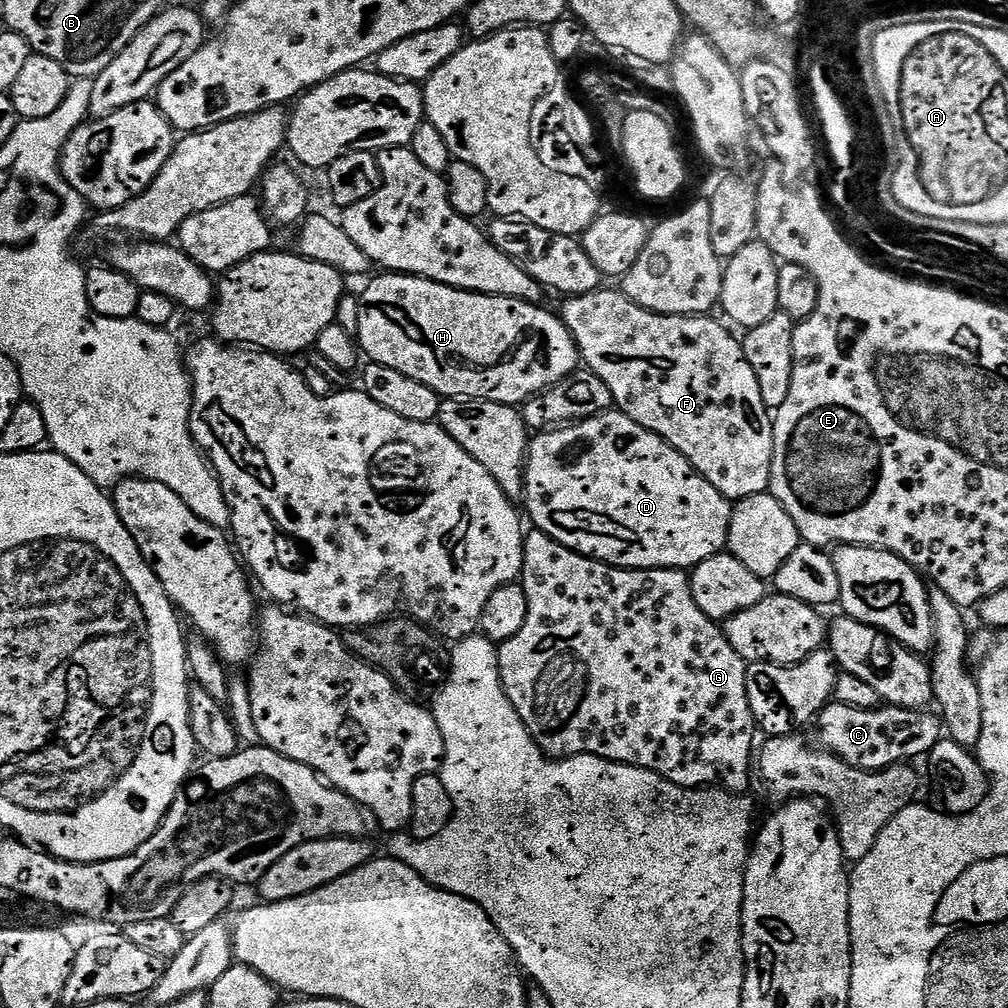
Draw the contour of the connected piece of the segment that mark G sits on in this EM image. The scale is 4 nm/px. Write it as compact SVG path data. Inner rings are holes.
M529 531L524 538L524 593L528 599L526 622L522 630L506 643L499 645L500 681L508 699L513 703L518 717L533 736L546 757L600 756L619 764L629 764L657 772L662 778L683 788L723 788L725 792L744 794L748 789L748 775L754 772L754 749L757 747L758 729L750 710L750 698L746 694L748 664L730 646L723 627L712 620L694 602L692 581L687 571L679 568L616 568L601 560L578 554L550 538L545 532Z

